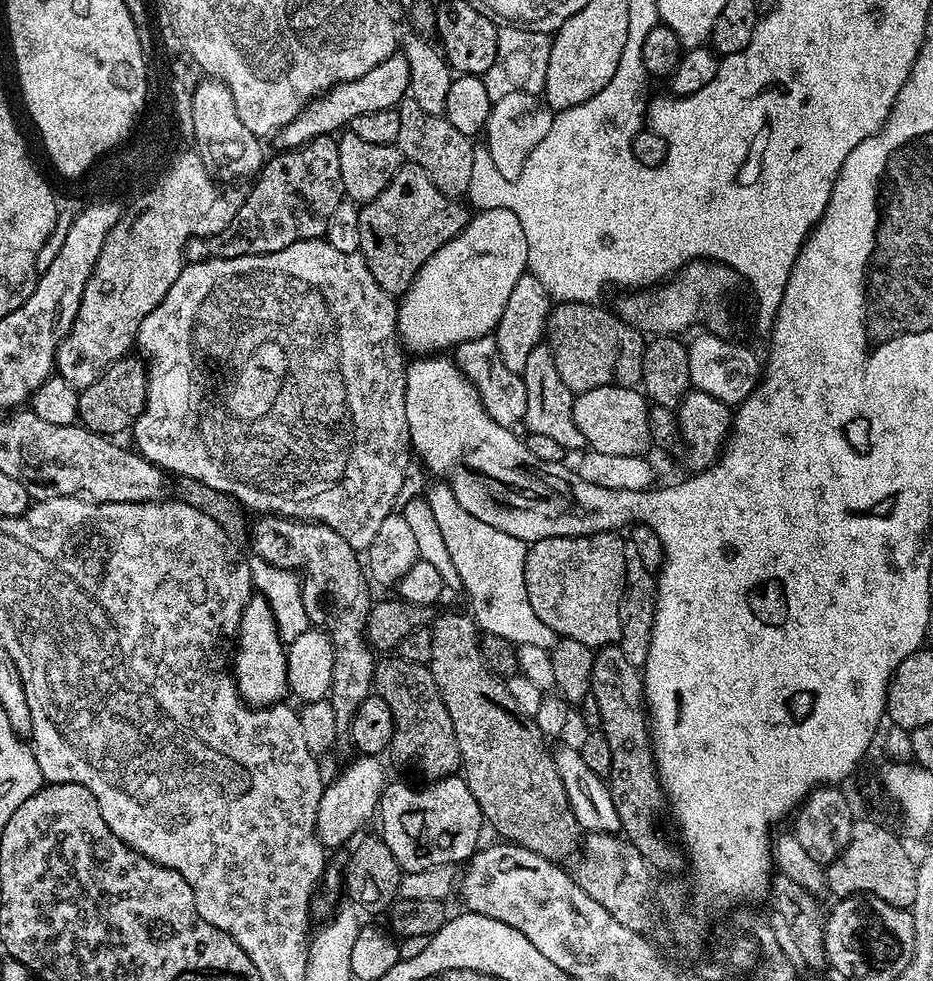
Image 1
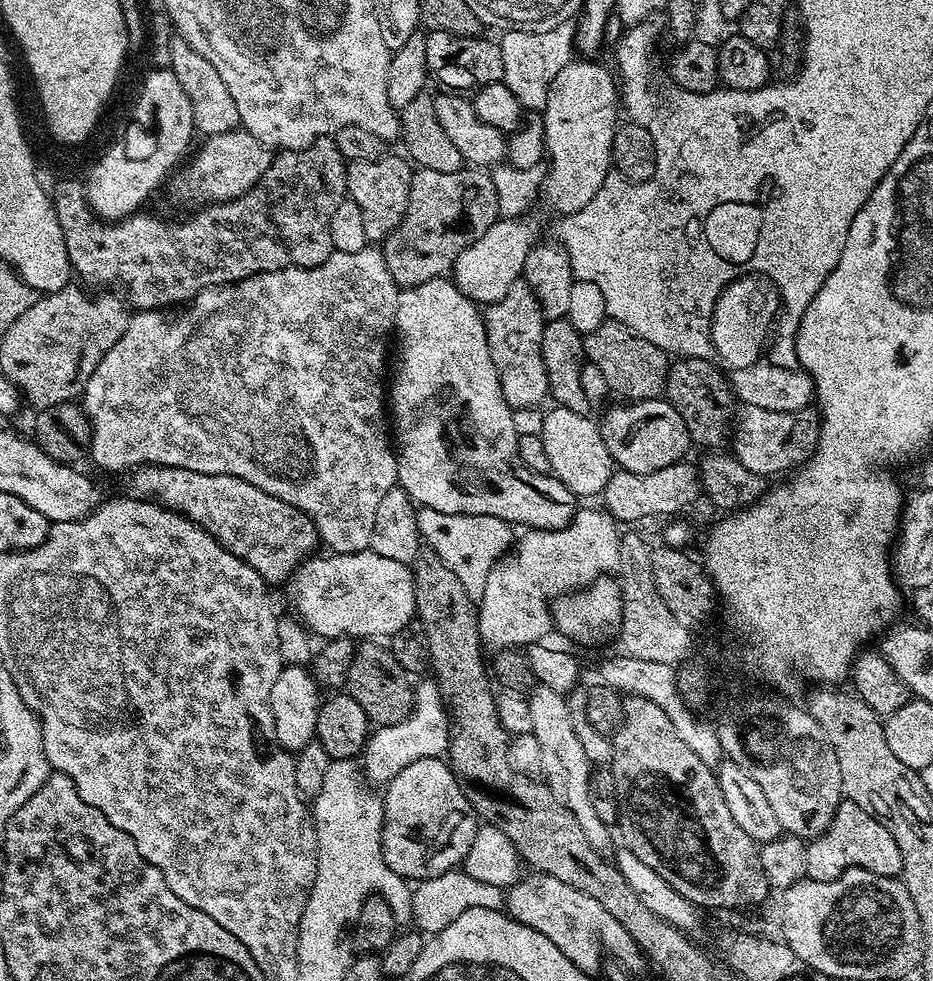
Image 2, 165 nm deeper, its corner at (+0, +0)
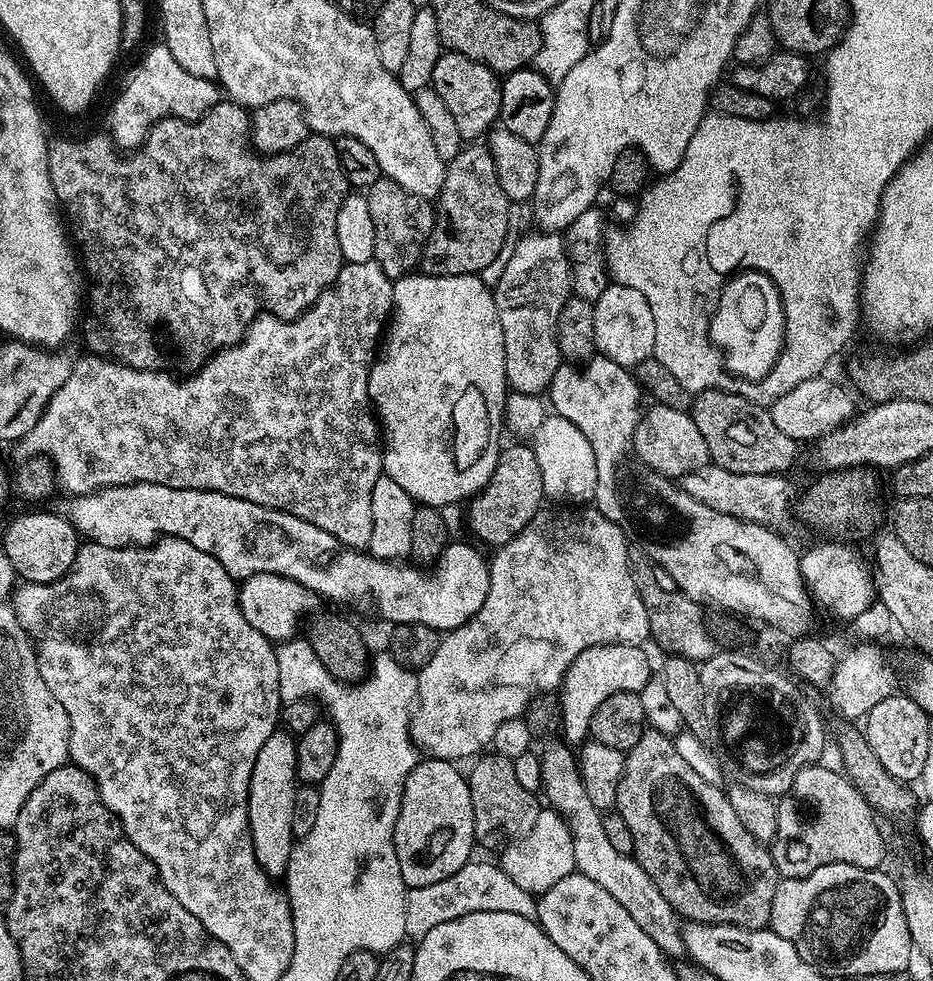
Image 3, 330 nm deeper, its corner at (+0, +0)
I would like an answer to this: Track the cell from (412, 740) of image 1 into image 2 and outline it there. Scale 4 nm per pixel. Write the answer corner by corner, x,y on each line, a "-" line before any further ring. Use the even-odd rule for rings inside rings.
364,642
357,647
352,661
348,667
346,677
347,695
354,698
354,702
358,702
358,706
362,706
362,710
366,710
369,721
373,725
383,726
385,724
397,724
400,720
405,720
412,713
412,697
414,695
414,684
409,673
404,671
402,666
398,666
398,662
394,658
394,654
380,642

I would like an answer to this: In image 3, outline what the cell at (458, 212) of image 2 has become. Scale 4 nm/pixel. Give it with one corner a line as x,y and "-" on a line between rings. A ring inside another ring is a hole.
480,142
461,147
460,153
447,161
419,271
426,276
475,276
485,270
497,257
506,238
509,203
487,147

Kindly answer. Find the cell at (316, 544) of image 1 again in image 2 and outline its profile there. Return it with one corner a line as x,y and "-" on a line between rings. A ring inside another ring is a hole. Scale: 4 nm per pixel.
146,464
131,469
126,479
129,497
155,502
185,516
211,534
227,552
246,560
269,586
284,579
285,583
315,553
312,551
316,544
321,543
312,517
290,506
290,502
282,502
282,498
274,498
266,490
258,490
258,486
250,486
250,482
230,474
202,474
198,470

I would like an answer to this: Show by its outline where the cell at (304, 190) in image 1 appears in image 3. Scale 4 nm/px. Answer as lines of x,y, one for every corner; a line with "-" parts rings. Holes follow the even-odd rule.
227,98
221,99
220,103
216,104
213,108
208,109
208,113
205,116
200,116
196,120
179,120
173,116
167,116
165,120
160,120
157,124
153,124
149,129
144,141
140,144
139,148
129,151
125,154
121,149
117,148
115,143
107,135
104,136
88,136
85,140
55,140
53,139
48,146
48,169
50,170
50,182
54,186
54,194
56,195
59,207
62,209
63,215
66,217
67,223
70,225
70,232
76,235
74,239
75,247
78,249
79,259
84,260
83,271
86,273
86,280
92,283
92,289
87,289
86,292
86,316
88,312
88,321
83,321
82,332
84,328
84,340
88,343
87,351
97,356
105,358
111,358
122,364
129,364
132,368
144,368
148,372
152,372
152,364
156,362
156,350
152,346
152,336
150,336
150,330
146,332
146,324
152,326
152,324
170,324
176,332
176,336
180,338
180,342
188,348
186,352
192,354
192,365
198,368
198,362
205,364
215,352
222,348
229,348
232,344
237,344
241,338
244,337
244,331
247,330
249,324
261,314
271,313
273,316
279,316
281,320
294,320
296,317
312,307
312,303
316,301
319,296
331,284
336,281
340,269
344,267
344,255
342,250
338,246
338,210
342,206
345,196
349,195
350,185
348,179
344,176
342,166
338,162
338,154
336,153
336,145
327,136
321,136
319,134
309,134
302,143
298,146
294,146
290,150
285,152
274,152
271,154
261,154
255,151
250,143
250,112
242,104
237,104
-
200,128
224,128
224,137
221,138
220,144
204,144
200,148

